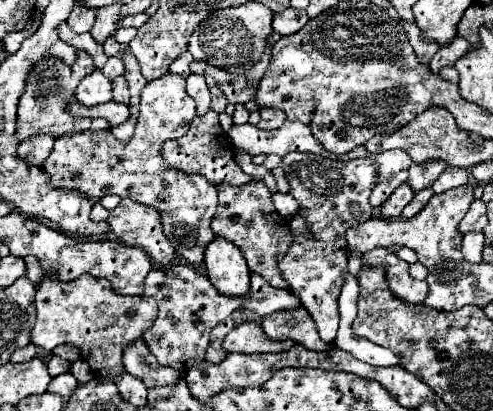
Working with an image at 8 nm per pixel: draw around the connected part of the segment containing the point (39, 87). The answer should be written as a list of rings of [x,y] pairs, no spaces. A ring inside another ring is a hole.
[[[76,50],[74,64],[66,64],[54,56],[38,60],[26,78],[26,88],[24,88],[20,102],[18,102],[18,122],[16,122],[18,140],[24,140],[34,134],[52,134],[58,138],[58,136],[64,136],[70,132],[108,128],[106,120],[102,120],[102,118],[80,118],[80,116],[72,116],[68,110],[68,104],[76,92],[76,84],[84,76],[92,74],[94,70],[96,70],[94,60],[84,50]]]

